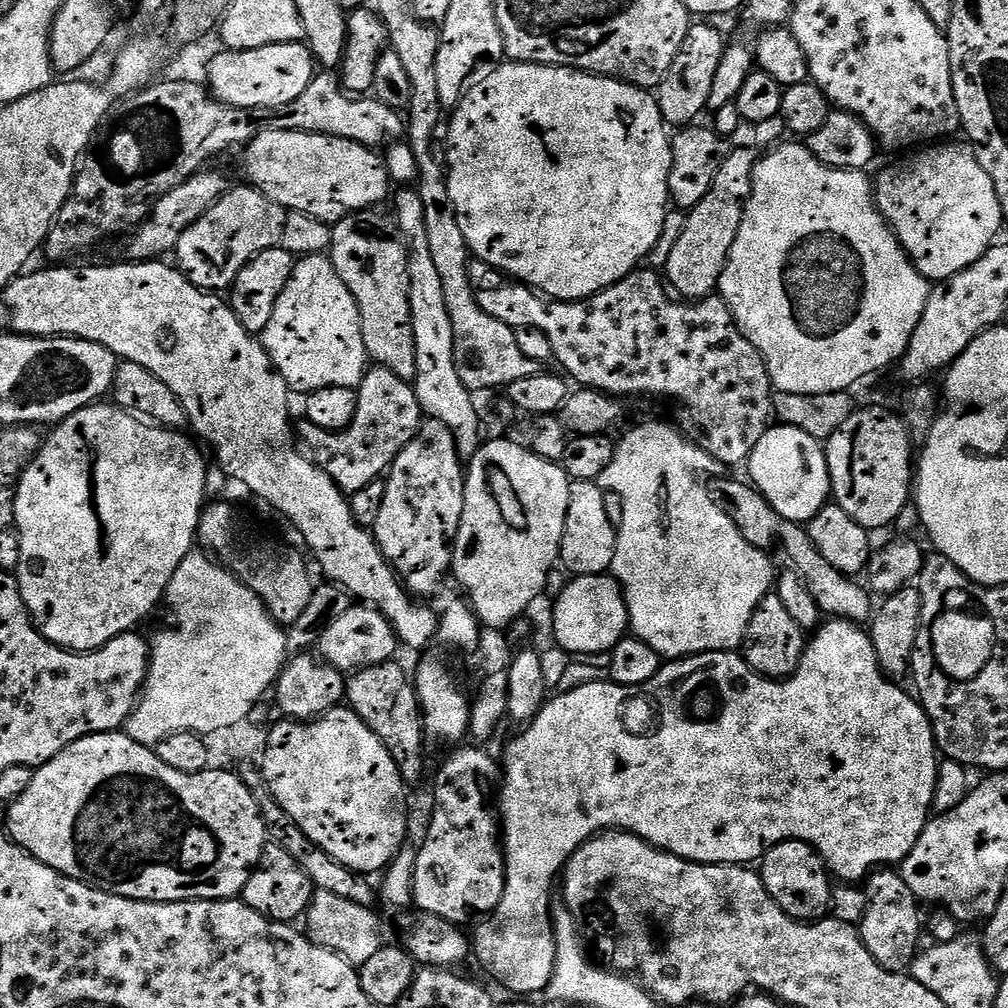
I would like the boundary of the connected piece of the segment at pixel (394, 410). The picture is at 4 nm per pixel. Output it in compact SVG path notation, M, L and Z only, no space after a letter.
M379 366L373 367L365 371L358 391L358 414L354 414L354 422L349 428L327 432L307 422L301 423L301 428L300 425L298 428L302 444L304 439L303 447L345 494L362 490L362 486L381 479L396 461L396 455L412 441L422 423L415 387L409 381L398 378L398 374L390 374L390 370Z

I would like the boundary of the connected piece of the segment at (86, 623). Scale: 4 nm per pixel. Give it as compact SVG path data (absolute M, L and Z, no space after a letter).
M112 402L87 404L82 410L60 421L49 432L52 433L41 443L39 452L29 462L15 485L14 531L20 535L22 558L19 566L14 569L14 575L20 583L24 605L46 639L60 648L67 648L69 652L96 652L123 632L133 631L137 627L136 623L146 619L155 610L156 603L165 599L168 583L174 578L174 570L178 570L182 558L186 558L186 554L193 551L198 540L200 514L206 507L204 491L208 488L208 468L204 465L203 454L183 436L183 431L145 422L125 408L117 408Z

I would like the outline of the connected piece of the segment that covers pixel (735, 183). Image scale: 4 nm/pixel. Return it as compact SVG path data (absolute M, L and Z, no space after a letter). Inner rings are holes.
M733 147L722 162L714 182L710 182L706 198L702 198L702 202L694 205L685 215L688 217L684 220L684 232L677 234L662 267L663 275L677 297L695 302L719 289L722 270L742 226L744 205L752 193L757 159L757 153L752 153L750 149Z

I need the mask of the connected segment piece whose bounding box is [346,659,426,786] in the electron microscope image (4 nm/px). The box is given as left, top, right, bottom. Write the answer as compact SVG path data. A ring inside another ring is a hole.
M395 659L387 660L384 664L358 668L347 677L348 691L347 703L352 711L382 738L386 750L394 758L398 770L402 774L405 785L416 786L424 776L424 744L426 733L424 731L424 718L420 710L420 700L416 697L416 686L413 677L396 664Z

